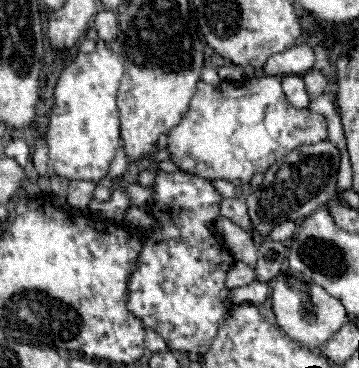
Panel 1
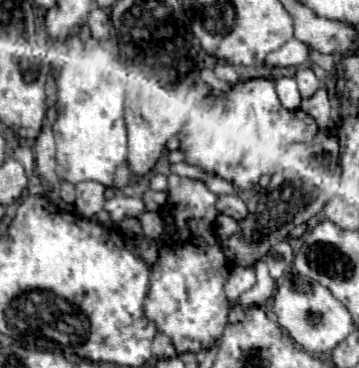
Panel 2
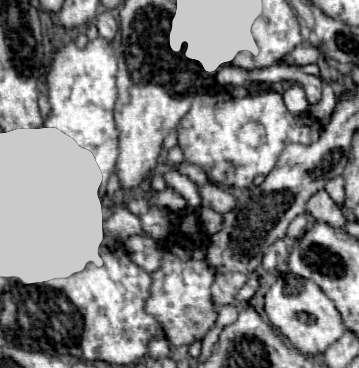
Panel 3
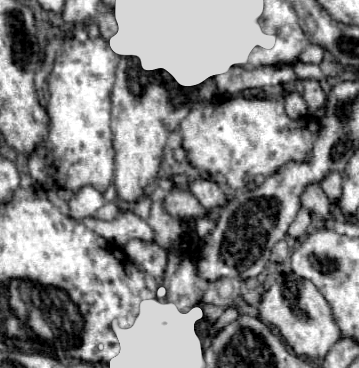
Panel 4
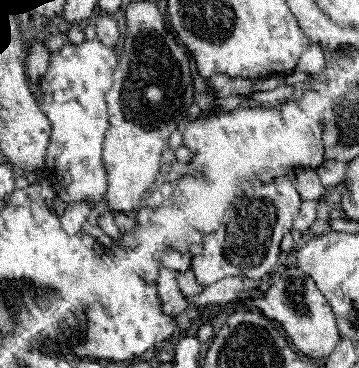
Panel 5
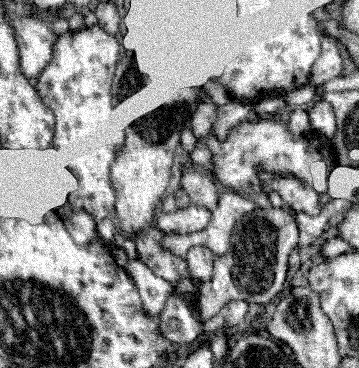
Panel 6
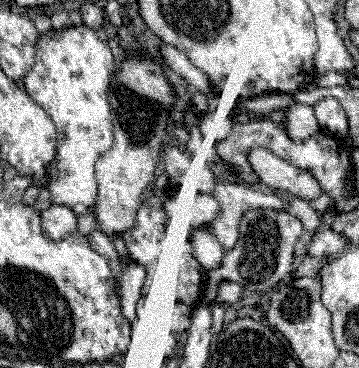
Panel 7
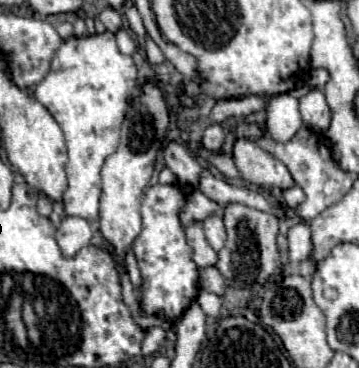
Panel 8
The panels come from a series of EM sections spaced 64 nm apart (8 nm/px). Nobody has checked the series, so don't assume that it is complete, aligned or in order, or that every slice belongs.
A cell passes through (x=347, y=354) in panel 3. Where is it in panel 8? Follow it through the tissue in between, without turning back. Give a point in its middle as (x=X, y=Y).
(x=342, y=367)

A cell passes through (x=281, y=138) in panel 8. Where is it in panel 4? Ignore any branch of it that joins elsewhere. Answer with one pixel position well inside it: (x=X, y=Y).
(x=295, y=104)

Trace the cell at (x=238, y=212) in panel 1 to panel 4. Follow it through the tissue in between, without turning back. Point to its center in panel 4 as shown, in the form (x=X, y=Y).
(x=206, y=190)

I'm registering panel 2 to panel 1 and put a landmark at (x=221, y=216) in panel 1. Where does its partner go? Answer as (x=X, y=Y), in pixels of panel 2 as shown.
(x=228, y=218)

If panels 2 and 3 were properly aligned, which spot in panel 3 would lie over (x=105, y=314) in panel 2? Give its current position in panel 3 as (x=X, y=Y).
(x=98, y=312)

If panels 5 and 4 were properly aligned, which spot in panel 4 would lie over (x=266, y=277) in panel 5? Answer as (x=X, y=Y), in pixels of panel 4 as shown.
(x=262, y=281)

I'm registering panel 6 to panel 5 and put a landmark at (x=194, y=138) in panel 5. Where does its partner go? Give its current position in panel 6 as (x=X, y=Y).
(x=203, y=142)

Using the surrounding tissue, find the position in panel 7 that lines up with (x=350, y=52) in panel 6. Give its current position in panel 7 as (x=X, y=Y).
(x=347, y=42)

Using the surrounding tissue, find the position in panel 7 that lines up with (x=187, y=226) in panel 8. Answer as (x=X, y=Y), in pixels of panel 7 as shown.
(x=198, y=230)

